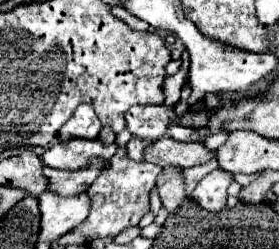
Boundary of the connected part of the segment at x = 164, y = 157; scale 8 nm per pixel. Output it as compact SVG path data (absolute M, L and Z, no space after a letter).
M161 138L149 146L145 146L145 160L159 166L181 166L191 168L195 164L203 164L215 156L205 144L187 144L177 142L173 138Z

